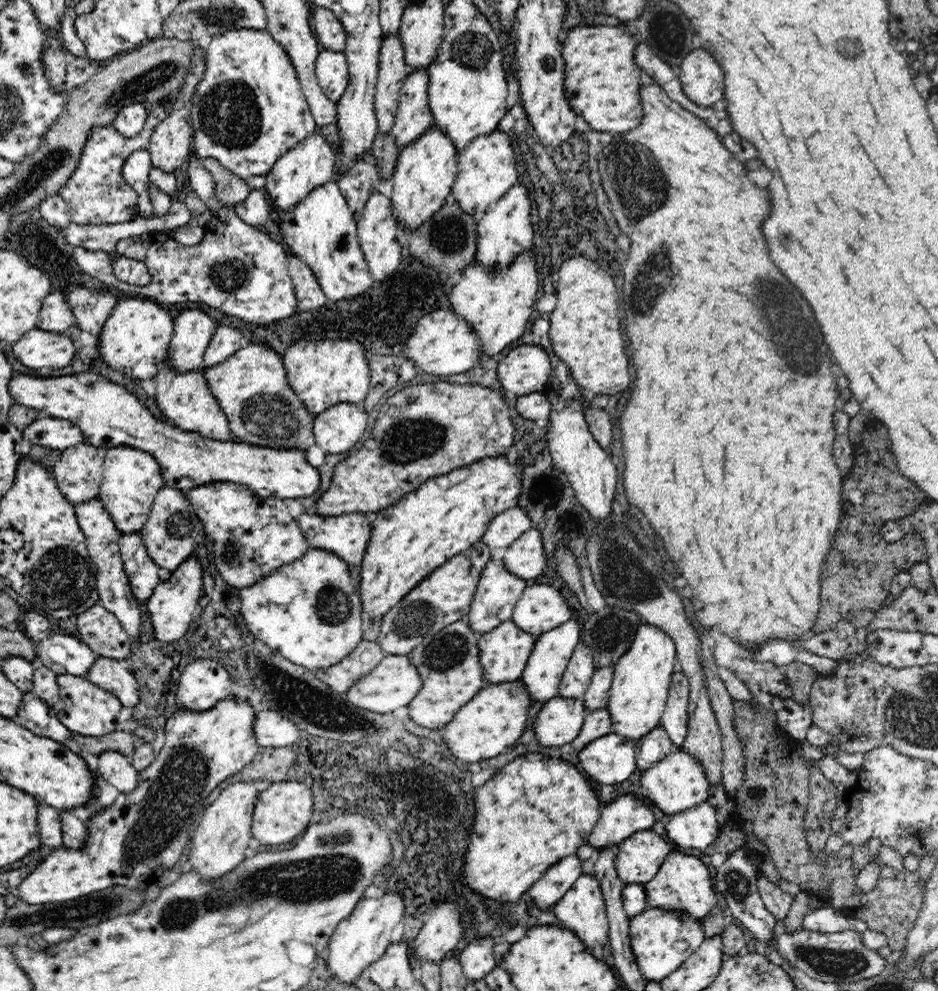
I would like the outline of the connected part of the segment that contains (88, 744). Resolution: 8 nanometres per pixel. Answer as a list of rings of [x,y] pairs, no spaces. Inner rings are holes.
[[[121,728],[101,737],[89,737],[73,733],[73,740],[77,749],[82,748],[96,756],[103,752],[118,752],[130,757],[135,749],[132,745],[132,736],[132,732]]]

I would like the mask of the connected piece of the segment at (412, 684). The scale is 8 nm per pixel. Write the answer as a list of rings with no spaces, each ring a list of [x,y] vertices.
[[[386,655],[384,660],[380,662],[379,666],[376,666],[374,670],[370,671],[370,674],[363,676],[350,690],[346,693],[348,701],[360,708],[366,708],[366,710],[372,710],[372,712],[378,712],[378,714],[384,714],[384,712],[394,712],[396,708],[398,710],[406,710],[410,704],[415,700],[414,696],[422,690],[423,680],[420,676],[418,668],[414,666],[408,656]]]

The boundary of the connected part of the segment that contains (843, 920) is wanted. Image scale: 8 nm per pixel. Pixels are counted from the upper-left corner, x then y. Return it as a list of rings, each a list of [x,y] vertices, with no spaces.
[[[832,906],[812,909],[806,916],[802,927],[822,933],[837,933],[845,930],[866,930],[866,923],[854,918],[848,918],[842,913],[838,914]]]

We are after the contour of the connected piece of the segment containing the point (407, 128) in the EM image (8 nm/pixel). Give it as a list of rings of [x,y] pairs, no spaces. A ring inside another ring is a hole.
[[[414,68],[404,78],[395,123],[391,128],[399,148],[406,147],[434,125],[429,105],[428,83],[426,68]]]

